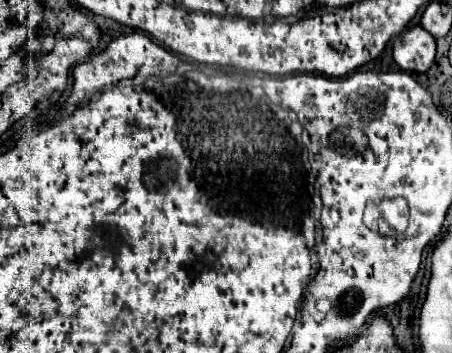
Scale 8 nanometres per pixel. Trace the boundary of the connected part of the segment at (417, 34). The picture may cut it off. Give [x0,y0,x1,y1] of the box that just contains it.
[392,25,436,73]

